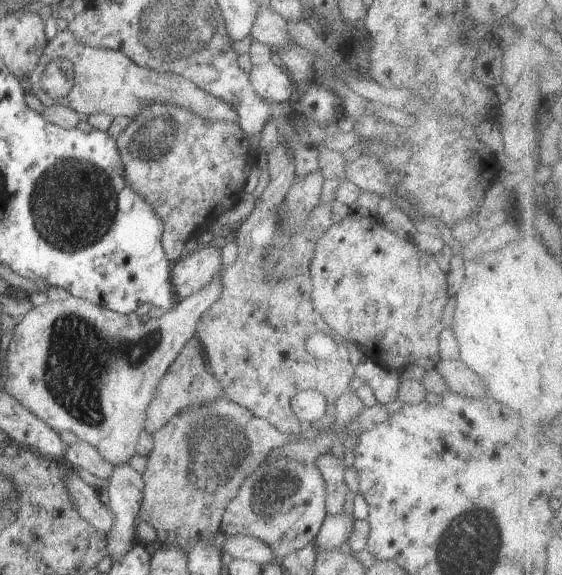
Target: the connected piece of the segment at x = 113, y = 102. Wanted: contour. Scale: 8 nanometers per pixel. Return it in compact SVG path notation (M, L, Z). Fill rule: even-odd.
M67 29L63 32L57 32L56 37L47 42L44 53L40 56L38 65L30 74L29 79L31 92L42 102L45 108L59 105L69 107L77 113L88 116L106 114L114 118L118 116L134 117L142 114L142 110L146 110L148 103L169 103L195 113L204 119L217 119L228 123L242 121L242 115L234 106L202 91L191 81L171 73L155 72L153 69L139 66L122 52L80 43ZM60 58L64 58L72 64L75 86L66 98L52 99L47 93L40 90L39 81L44 68L51 61Z

